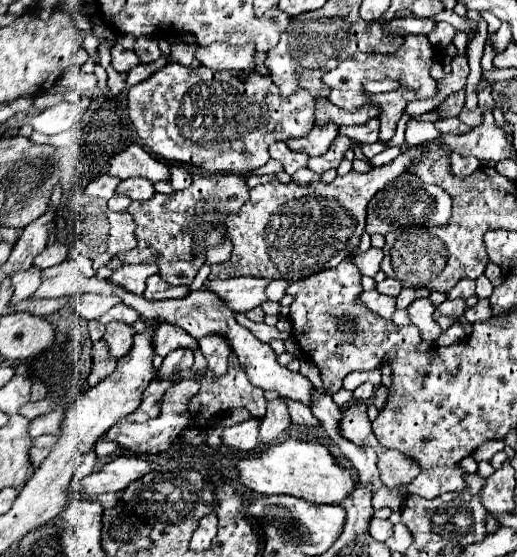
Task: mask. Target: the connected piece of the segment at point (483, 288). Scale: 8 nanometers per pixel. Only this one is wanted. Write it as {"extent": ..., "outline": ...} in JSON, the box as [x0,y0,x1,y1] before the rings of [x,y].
{"extent":[476,275,494,299],"outline":[[[486,275],[476,279],[476,297],[478,299],[488,299],[492,295],[492,289],[494,289],[494,285],[486,279]]]}

